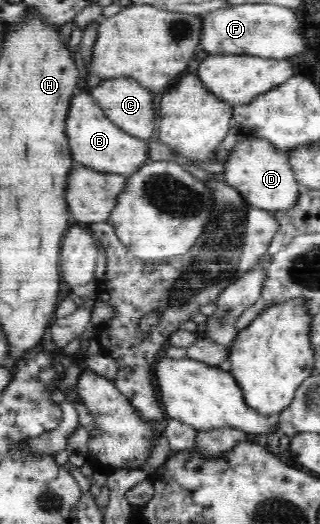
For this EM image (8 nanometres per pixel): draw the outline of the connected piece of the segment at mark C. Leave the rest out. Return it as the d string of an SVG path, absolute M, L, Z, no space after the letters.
M125 78L105 80L101 81L97 87L94 87L90 95L100 110L103 111L105 118L123 132L140 139L153 138L155 120L157 120L153 93L145 90L140 84L135 84L133 80L125 80Z

